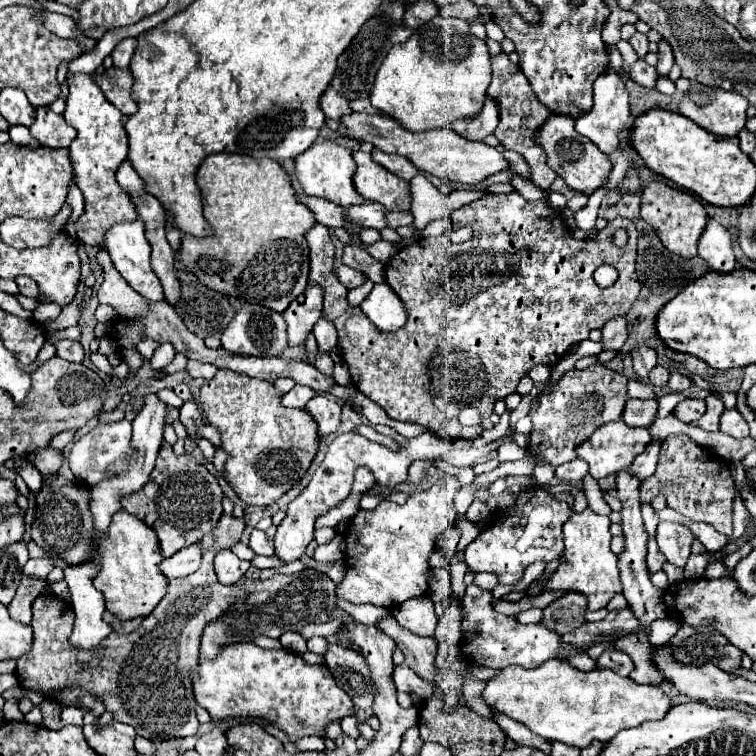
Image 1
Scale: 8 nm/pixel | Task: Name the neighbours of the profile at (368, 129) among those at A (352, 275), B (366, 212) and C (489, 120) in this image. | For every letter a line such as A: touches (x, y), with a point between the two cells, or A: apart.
A: apart
B: apart
C: touches (463, 136)

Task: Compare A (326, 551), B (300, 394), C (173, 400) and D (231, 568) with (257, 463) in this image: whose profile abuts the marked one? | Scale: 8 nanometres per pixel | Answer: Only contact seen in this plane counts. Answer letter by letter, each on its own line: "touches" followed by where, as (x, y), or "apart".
A: apart
B: touches (288, 406)
C: apart
D: apart

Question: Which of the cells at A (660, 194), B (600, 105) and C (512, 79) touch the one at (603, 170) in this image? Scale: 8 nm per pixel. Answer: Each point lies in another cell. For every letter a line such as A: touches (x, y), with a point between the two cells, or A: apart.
A: apart
B: touches (588, 138)
C: touches (543, 148)

